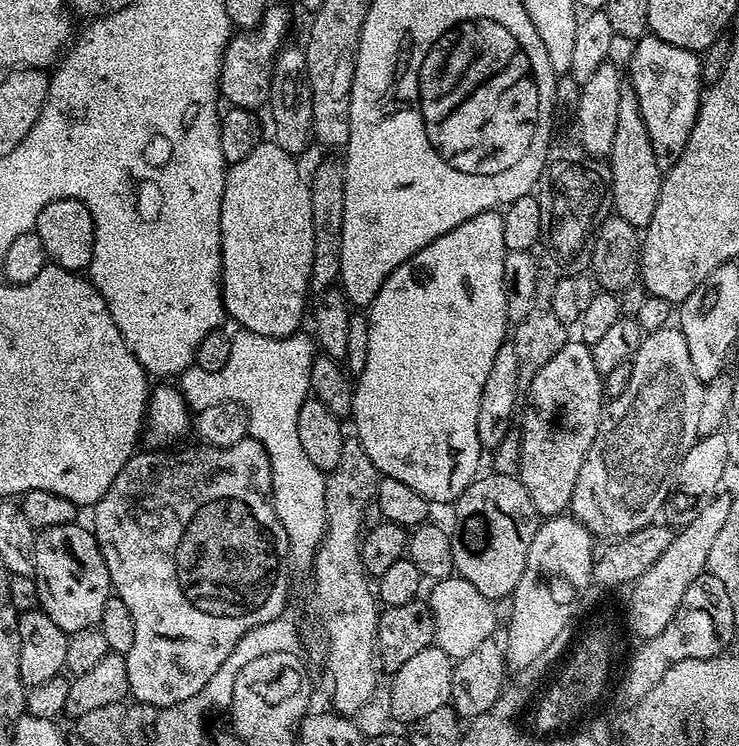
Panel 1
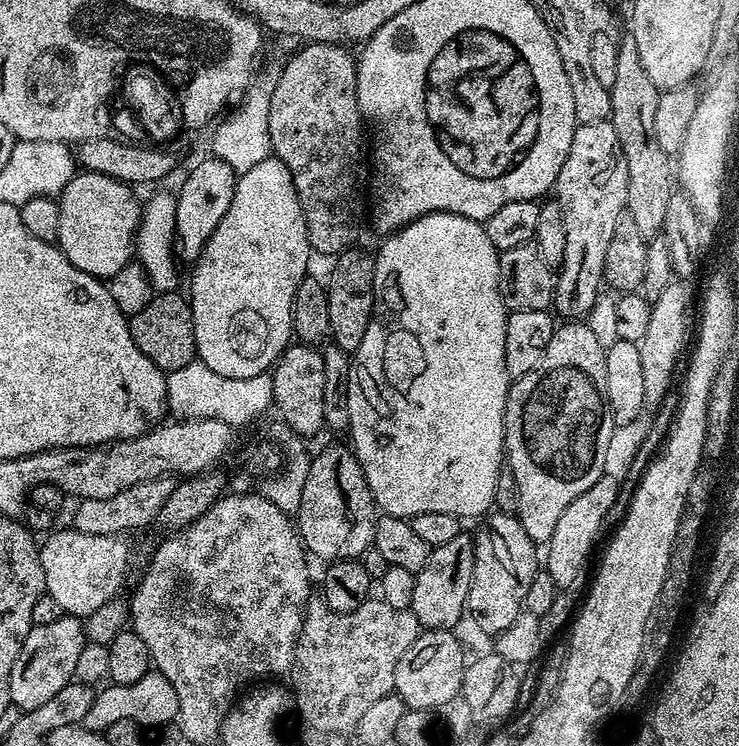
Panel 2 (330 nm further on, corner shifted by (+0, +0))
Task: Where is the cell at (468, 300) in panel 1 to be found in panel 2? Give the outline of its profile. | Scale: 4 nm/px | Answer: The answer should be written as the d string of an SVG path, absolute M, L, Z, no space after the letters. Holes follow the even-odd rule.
M432 212L429 216L418 218L414 222L407 224L405 228L399 228L396 232L391 233L385 240L388 241L381 246L380 253L377 251L374 256L376 265L374 266L373 317L366 326L366 334L362 338L362 346L358 346L358 350L354 354L353 360L356 361L353 362L352 373L348 376L348 428L352 431L350 447L356 453L358 462L362 466L362 474L366 474L366 482L370 486L370 494L374 498L377 509L383 515L397 516L406 521L411 521L412 517L418 514L454 514L461 518L480 515L480 517L483 517L489 511L487 508L491 509L493 507L494 490L498 486L498 474L506 460L504 455L504 411L506 410L506 398L510 387L510 381L506 374L506 322L508 321L509 309L504 307L504 299L500 293L500 279L498 278L500 257L495 246L490 242L490 238L486 238L486 230L481 221L471 220L465 216L450 214L449 212Z

